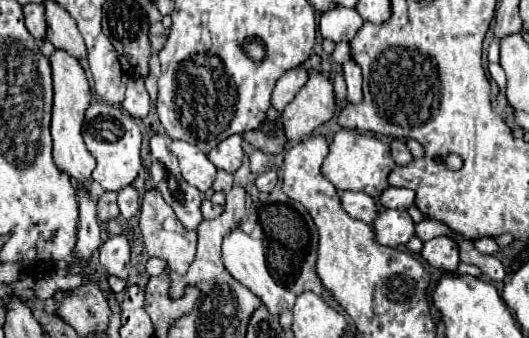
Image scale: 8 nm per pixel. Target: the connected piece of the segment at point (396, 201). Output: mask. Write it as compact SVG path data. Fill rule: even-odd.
M389 186L383 194L381 194L381 204L385 208L395 208L395 210L407 210L409 206L415 204L415 192L409 188L395 188Z

